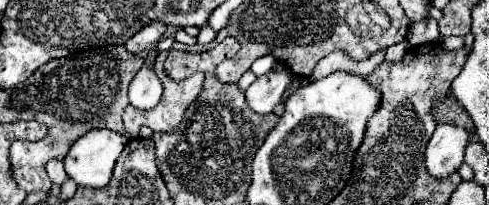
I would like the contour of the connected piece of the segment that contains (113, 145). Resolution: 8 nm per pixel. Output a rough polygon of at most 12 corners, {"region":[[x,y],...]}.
{"region":[[90,130],[64,158],[66,174],[102,188],[128,138]]}

